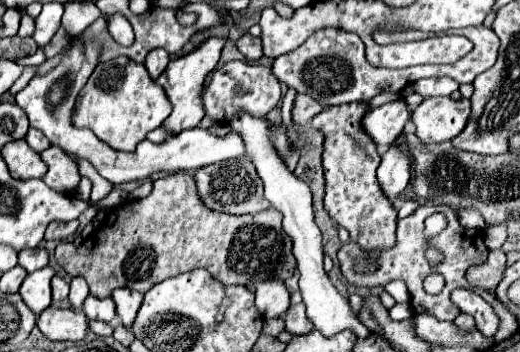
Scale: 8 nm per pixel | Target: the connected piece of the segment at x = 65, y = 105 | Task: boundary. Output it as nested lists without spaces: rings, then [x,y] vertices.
[[[86,42],[68,48],[66,58],[62,58],[60,66],[56,66],[50,74],[34,76],[26,88],[22,88],[16,94],[16,104],[26,112],[30,126],[40,130],[52,146],[62,148],[68,156],[78,156],[88,160],[100,176],[110,180],[112,184],[132,182],[132,180],[144,180],[154,172],[196,172],[198,168],[204,168],[214,162],[230,160],[230,158],[244,158],[246,146],[242,142],[242,136],[234,130],[230,130],[226,136],[214,136],[206,128],[190,128],[180,134],[174,134],[166,138],[162,144],[154,144],[150,140],[142,140],[134,152],[118,152],[112,150],[106,142],[98,140],[90,130],[80,130],[72,122],[72,110],[78,92],[90,78],[92,70],[96,68],[100,54],[98,42]]]

